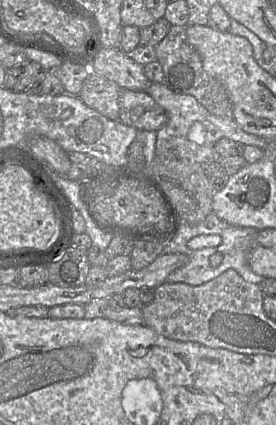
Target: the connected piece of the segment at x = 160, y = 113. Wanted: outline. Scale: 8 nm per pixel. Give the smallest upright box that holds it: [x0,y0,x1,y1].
[119,90,167,131]

